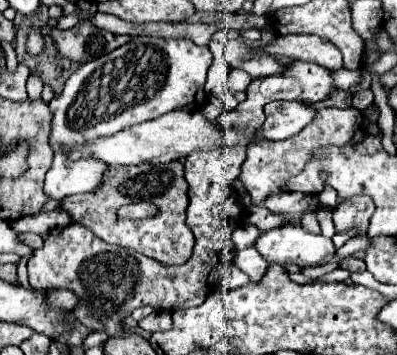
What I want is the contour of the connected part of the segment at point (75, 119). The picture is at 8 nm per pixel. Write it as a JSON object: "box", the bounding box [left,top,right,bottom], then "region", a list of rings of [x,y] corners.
{"box":[46,36,212,200],"region":[[[158,36],[150,38],[132,38],[128,44],[112,50],[110,54],[96,58],[92,62],[82,64],[66,82],[60,96],[56,96],[50,102],[52,112],[52,124],[50,124],[50,148],[54,152],[52,168],[46,174],[46,194],[54,200],[62,200],[66,196],[89,192],[102,185],[103,178],[108,172],[108,164],[102,164],[98,158],[88,156],[72,162],[68,154],[76,150],[78,146],[86,146],[92,140],[112,136],[124,128],[130,128],[134,124],[158,118],[172,110],[200,110],[208,102],[204,92],[204,82],[208,68],[212,64],[212,52],[204,46],[196,46],[192,40],[178,38],[178,40],[166,40]]]}

